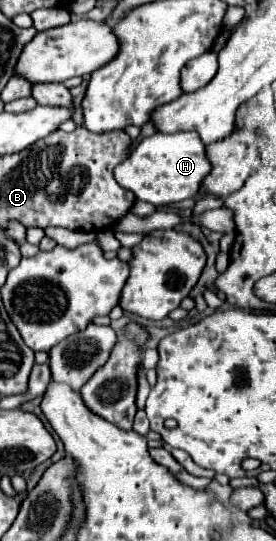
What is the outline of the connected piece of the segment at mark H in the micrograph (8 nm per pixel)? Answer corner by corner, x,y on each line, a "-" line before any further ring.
155,133
145,137
127,161
115,167
115,179
121,187
135,193
139,201
155,207
193,199
199,193
201,181
211,173
211,163
205,153
205,143
197,133

